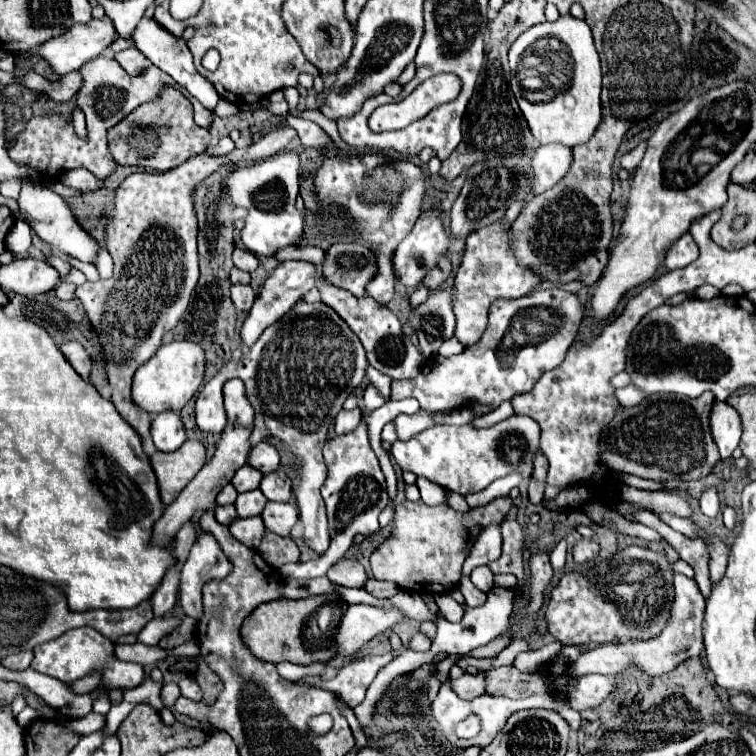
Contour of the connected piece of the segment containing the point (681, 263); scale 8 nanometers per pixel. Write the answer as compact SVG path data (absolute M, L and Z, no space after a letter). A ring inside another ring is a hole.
M691 233L681 235L675 245L671 245L665 253L665 267L667 269L681 269L687 267L691 261L695 261L699 257L699 249L691 237Z

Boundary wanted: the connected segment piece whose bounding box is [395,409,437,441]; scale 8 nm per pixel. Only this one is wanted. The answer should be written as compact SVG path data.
M421 409L421 413L399 415L399 417L395 419L395 423L397 423L397 435L399 435L401 441L409 441L409 439L415 437L417 433L421 433L421 431L425 431L425 429L437 425L437 423L433 421L433 413L423 411L423 409Z

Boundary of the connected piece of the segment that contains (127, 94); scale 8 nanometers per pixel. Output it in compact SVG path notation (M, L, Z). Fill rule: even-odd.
M99 55L81 67L81 75L85 81L77 93L75 105L85 115L87 137L81 139L75 133L71 119L62 119L58 115L33 117L31 121L27 121L25 131L19 133L15 147L9 151L9 157L15 163L31 167L41 179L49 179L49 181L41 181L41 183L53 183L53 181L57 181L55 177L59 177L71 169L77 169L77 167L85 167L93 175L111 175L115 171L117 163L113 163L113 157L107 149L109 127L123 121L139 105L143 105L147 101L155 101L157 95L163 91L163 87L173 87L190 100L195 109L195 123L199 127L209 127L213 121L213 113L209 109L205 109L197 99L175 83L167 73L163 73L159 67L151 67L145 73L131 77L125 73L125 69L115 59Z

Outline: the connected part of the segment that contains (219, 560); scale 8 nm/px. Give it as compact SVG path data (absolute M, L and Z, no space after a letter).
M201 533L191 547L191 553L181 571L179 601L185 615L199 619L203 613L201 589L209 579L221 579L231 571L229 559L221 553L221 547L213 535Z

